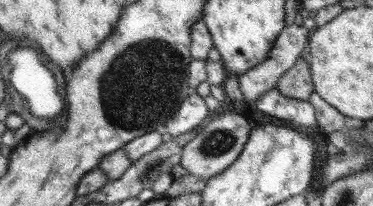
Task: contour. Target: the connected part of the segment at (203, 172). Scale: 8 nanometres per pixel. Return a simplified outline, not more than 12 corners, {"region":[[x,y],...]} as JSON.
{"region":[[235,111],[183,144],[180,164],[206,181],[239,157],[251,130]]}

